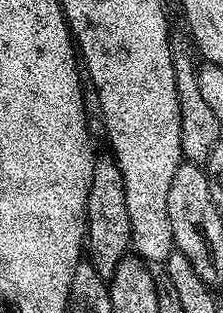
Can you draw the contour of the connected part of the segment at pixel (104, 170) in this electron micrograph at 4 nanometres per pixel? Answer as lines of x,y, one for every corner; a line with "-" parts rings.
99,155
94,161
92,186
88,194
86,211
86,244
88,245
88,262
93,265
96,274
104,278
116,274
116,266
131,251
130,223
128,222
128,202
124,194
124,178
118,169
113,155

